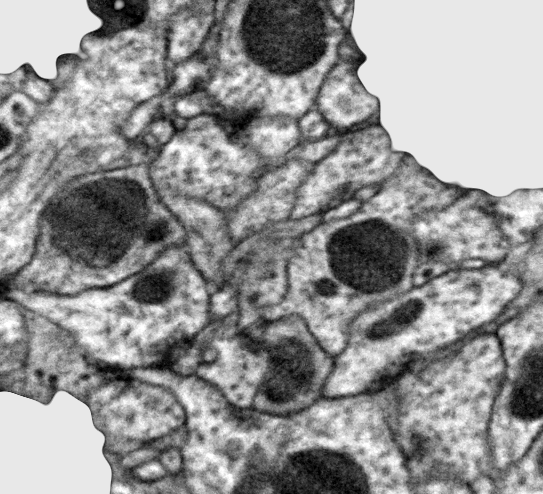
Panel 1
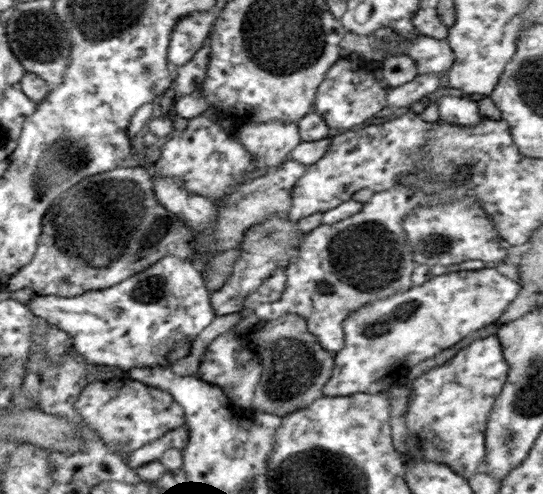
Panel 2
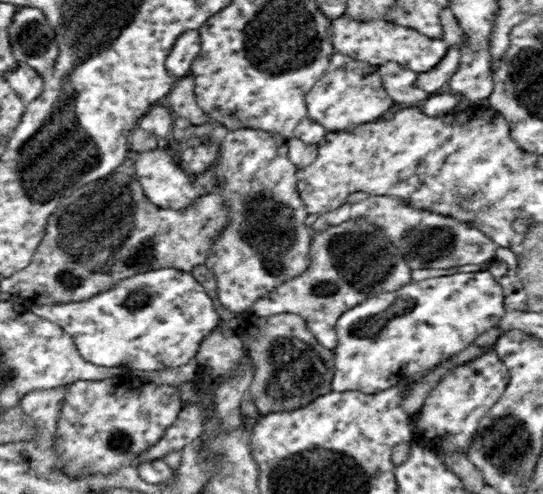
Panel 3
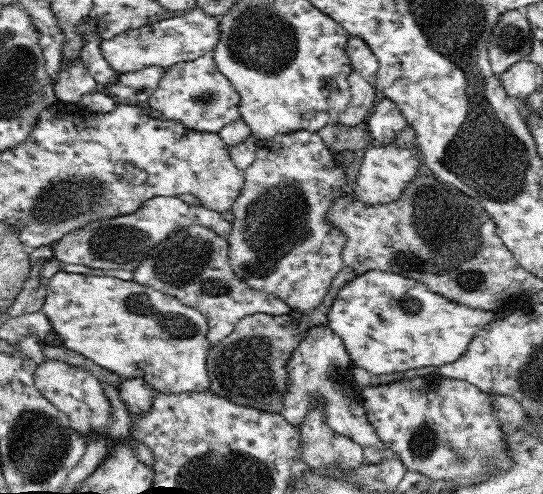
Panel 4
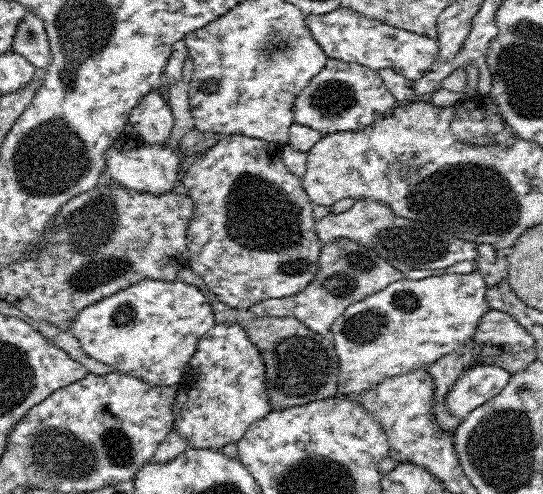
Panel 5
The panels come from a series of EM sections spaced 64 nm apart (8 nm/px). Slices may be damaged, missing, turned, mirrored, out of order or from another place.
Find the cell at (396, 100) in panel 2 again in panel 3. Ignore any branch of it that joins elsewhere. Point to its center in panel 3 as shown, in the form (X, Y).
(435, 80)

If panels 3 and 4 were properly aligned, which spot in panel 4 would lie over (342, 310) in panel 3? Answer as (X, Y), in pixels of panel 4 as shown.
(200, 310)

